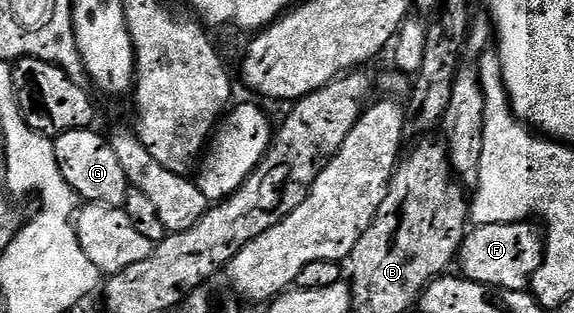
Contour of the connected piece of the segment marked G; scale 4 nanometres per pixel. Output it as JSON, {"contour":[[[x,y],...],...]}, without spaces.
{"contour":[[[77,128],[62,133],[53,141],[60,174],[63,175],[66,184],[72,186],[83,201],[111,206],[121,205],[126,198],[128,187],[126,175],[120,167],[116,154],[112,154],[109,139],[94,131],[90,128]]]}

